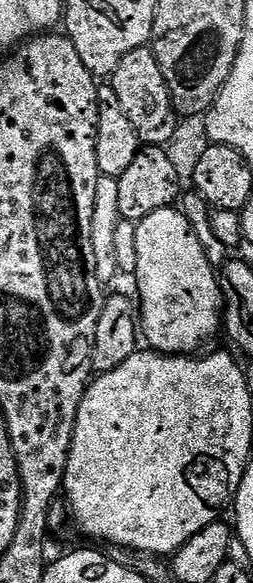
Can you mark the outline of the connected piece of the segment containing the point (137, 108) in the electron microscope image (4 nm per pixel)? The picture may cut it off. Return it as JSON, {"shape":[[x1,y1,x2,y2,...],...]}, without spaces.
{"shape":[[151,47,130,50,130,54,126,54,126,58,122,58,122,62,118,62,112,71,110,86,114,94,118,94,118,103,134,125,134,134,138,134,141,145,168,146,171,143,178,125,178,113,172,104,162,66,158,66,158,58]]}

